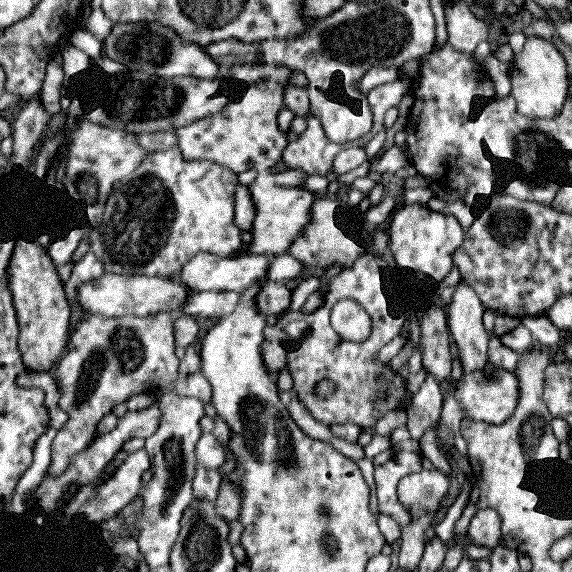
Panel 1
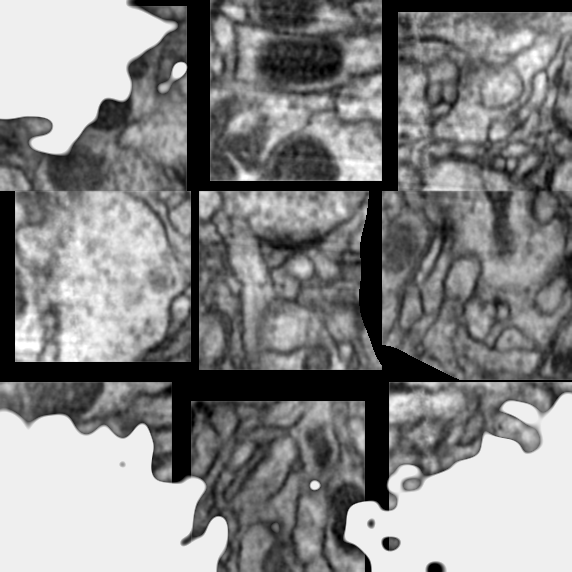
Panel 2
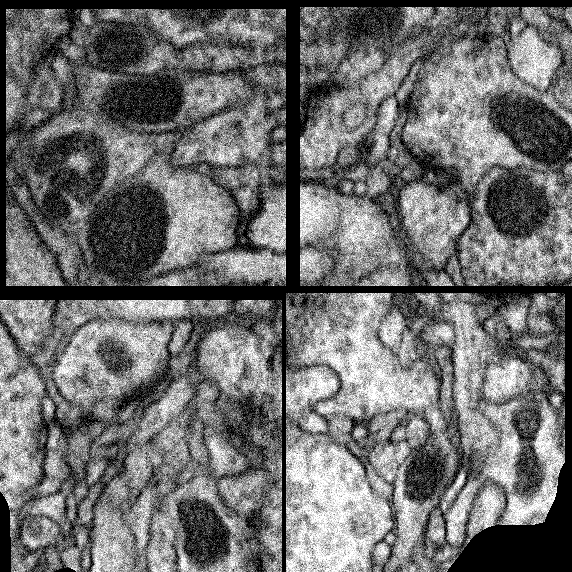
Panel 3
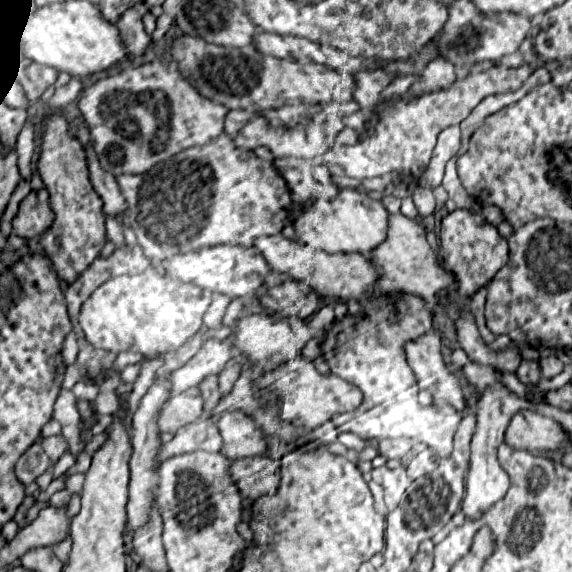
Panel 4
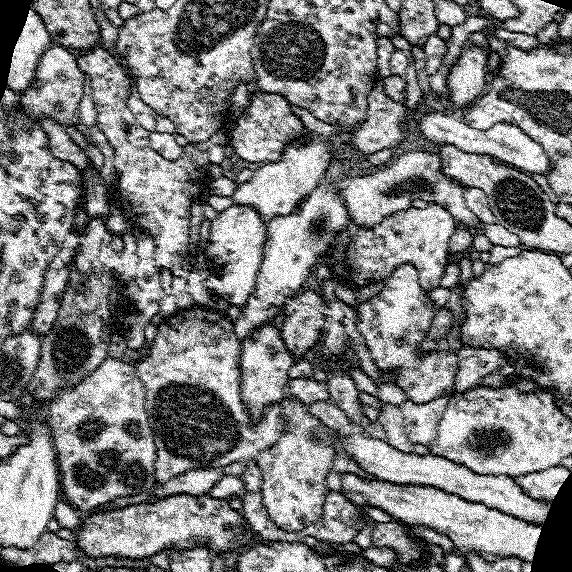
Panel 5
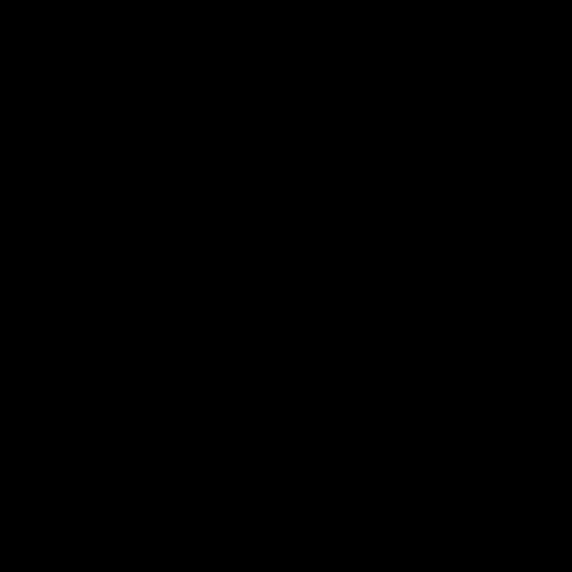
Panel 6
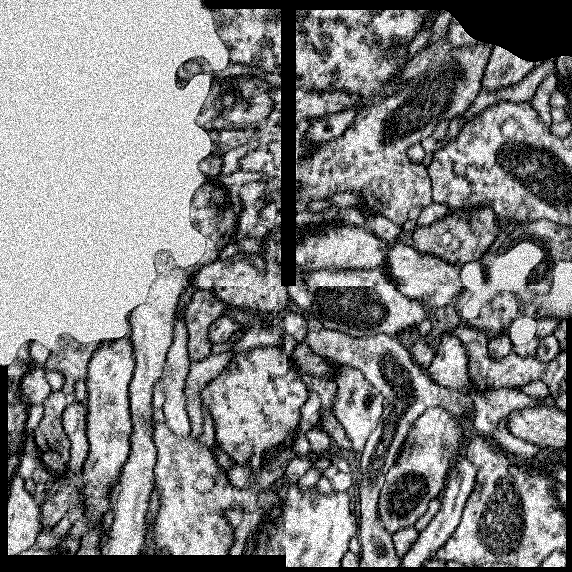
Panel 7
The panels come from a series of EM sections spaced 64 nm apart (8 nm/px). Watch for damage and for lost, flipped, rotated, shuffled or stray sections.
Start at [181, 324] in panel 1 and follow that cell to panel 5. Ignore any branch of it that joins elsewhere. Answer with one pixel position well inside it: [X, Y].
[307, 390]

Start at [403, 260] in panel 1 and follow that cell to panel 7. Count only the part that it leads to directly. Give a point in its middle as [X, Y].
[463, 238]

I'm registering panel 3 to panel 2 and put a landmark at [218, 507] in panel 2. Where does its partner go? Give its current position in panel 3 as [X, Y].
[70, 522]

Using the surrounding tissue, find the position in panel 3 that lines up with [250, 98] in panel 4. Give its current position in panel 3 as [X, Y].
[175, 118]

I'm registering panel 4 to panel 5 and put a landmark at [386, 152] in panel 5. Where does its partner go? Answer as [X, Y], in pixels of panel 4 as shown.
[466, 365]

